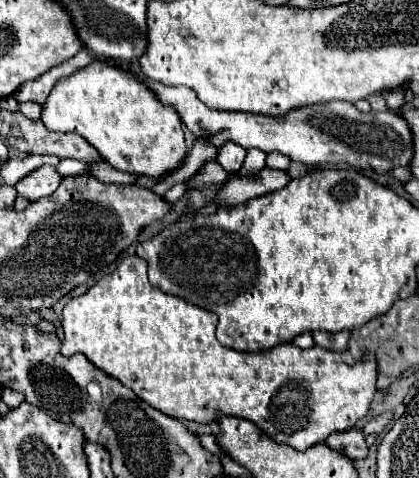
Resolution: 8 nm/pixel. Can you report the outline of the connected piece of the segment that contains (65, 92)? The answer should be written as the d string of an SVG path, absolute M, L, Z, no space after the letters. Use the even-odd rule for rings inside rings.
M101 61L53 89L49 101L43 105L43 125L55 133L81 135L105 161L131 175L159 179L183 167L187 157L185 135L177 113L165 109L135 73L109 69Z

